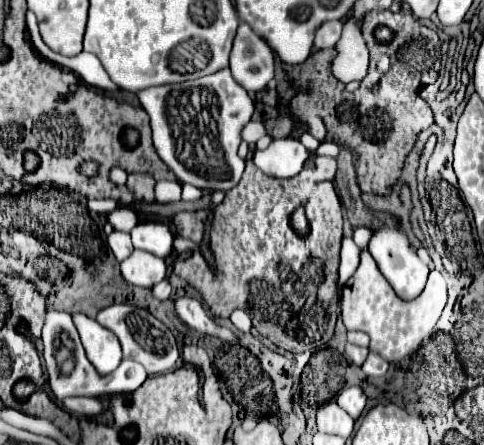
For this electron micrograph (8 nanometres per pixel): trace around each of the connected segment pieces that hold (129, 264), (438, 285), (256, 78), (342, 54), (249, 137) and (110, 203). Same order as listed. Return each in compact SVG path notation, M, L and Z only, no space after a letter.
M134 250L132 256L120 264L120 268L128 284L142 288L152 288L166 278L166 262L144 250Z
M370 256L366 260L360 260L356 272L344 284L340 300L344 326L348 330L366 332L370 336L370 350L376 350L388 362L400 362L414 348L420 348L420 344L434 334L434 324L438 322L444 306L446 306L446 280L442 278L440 272L430 274L428 284L418 298L404 302L394 294L384 276L378 274L376 262Z
M240 22L232 46L230 72L234 80L250 94L262 92L266 84L274 78L272 50L258 34L252 32L252 28L246 22Z
M350 16L344 22L344 32L334 46L336 56L332 60L332 74L336 80L340 80L344 86L354 80L364 80L368 74L368 48L362 38L360 22Z
M250 120L250 122L242 128L242 142L250 144L250 146L256 144L256 142L265 135L267 135L267 130L264 123L260 120L258 120L258 122Z
M114 199L106 200L90 200L88 201L88 209L97 215L107 215L117 207L117 201Z

